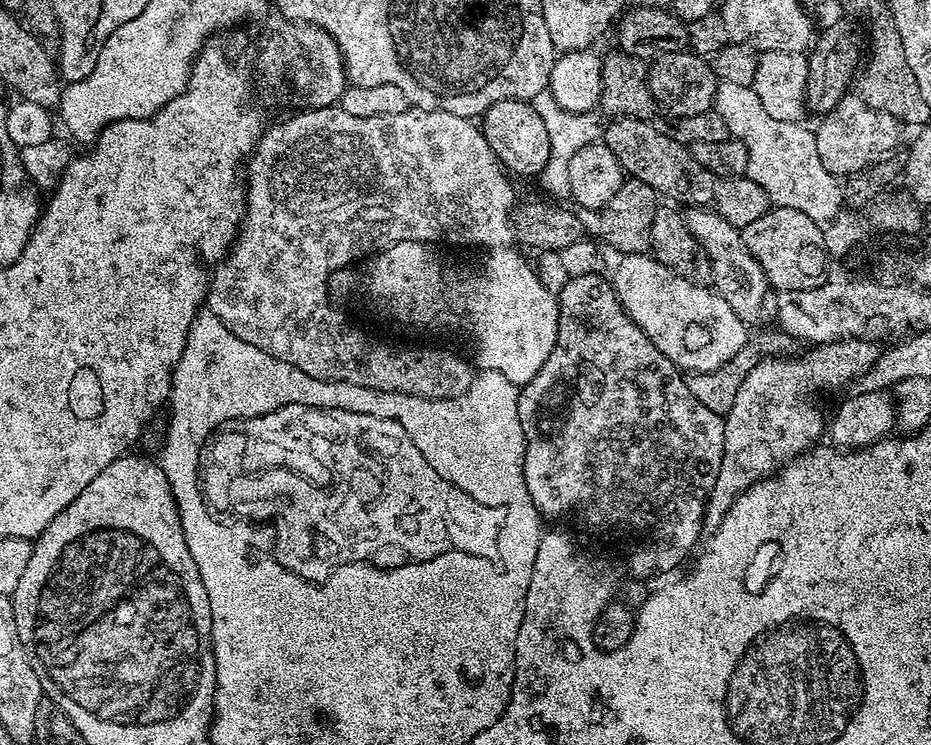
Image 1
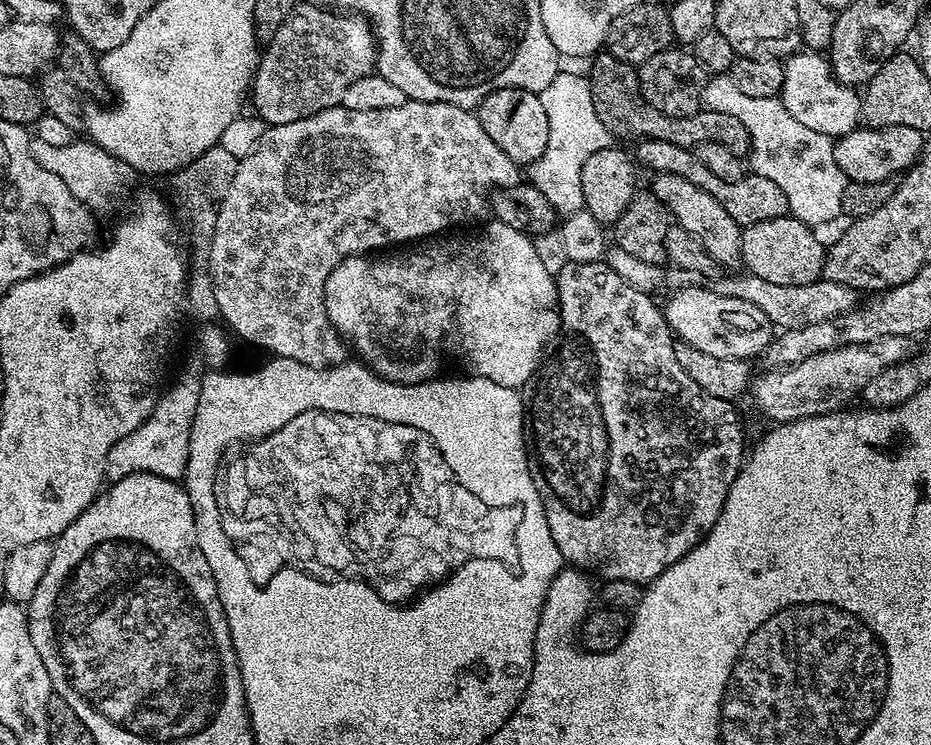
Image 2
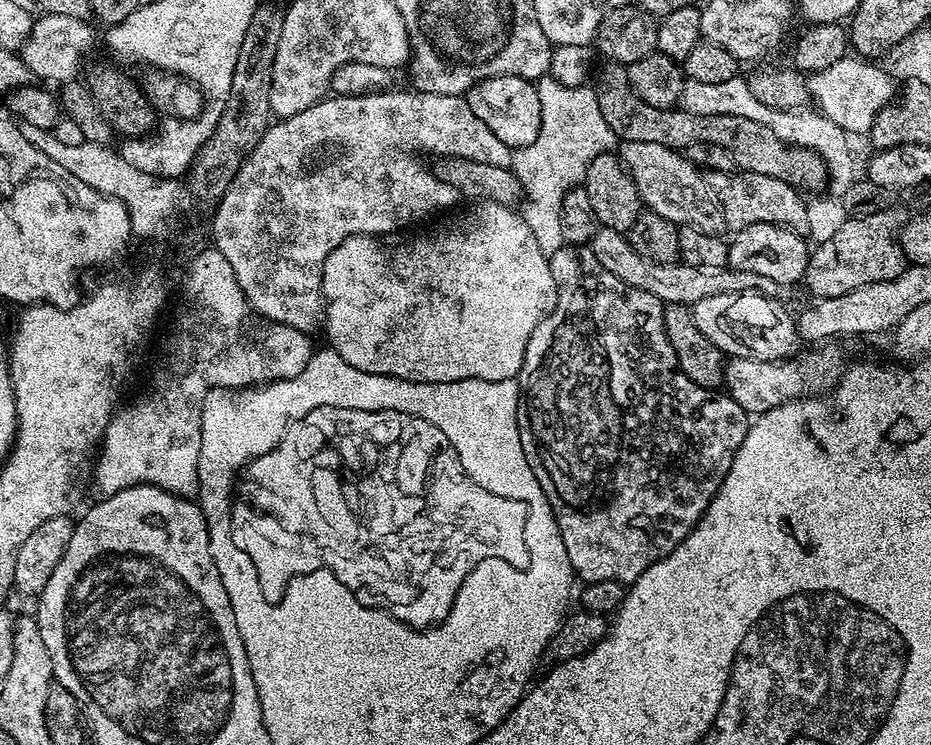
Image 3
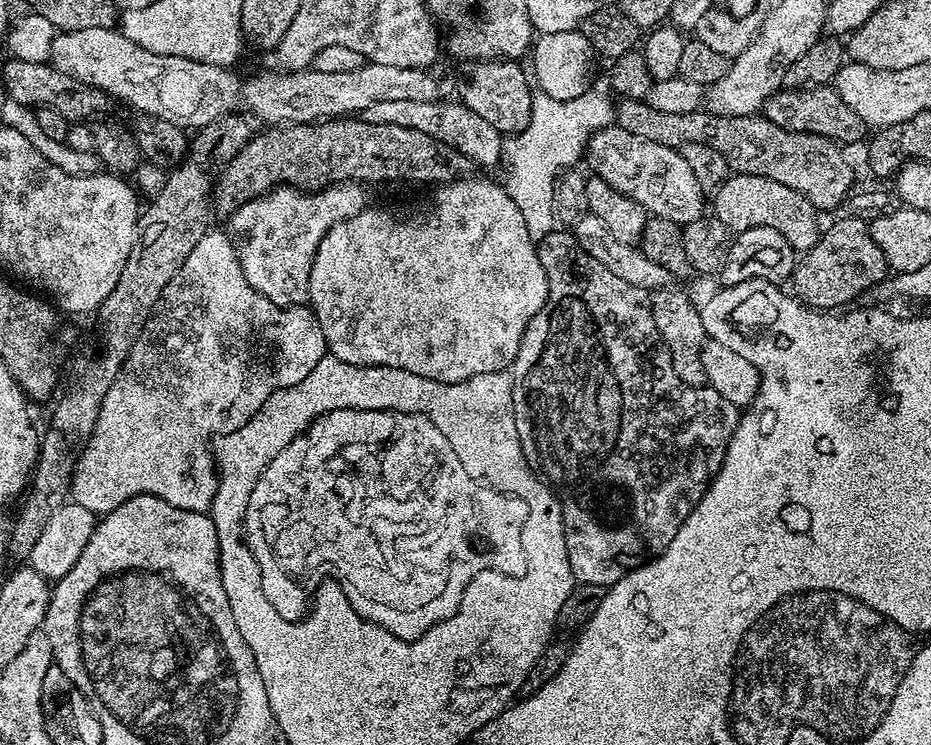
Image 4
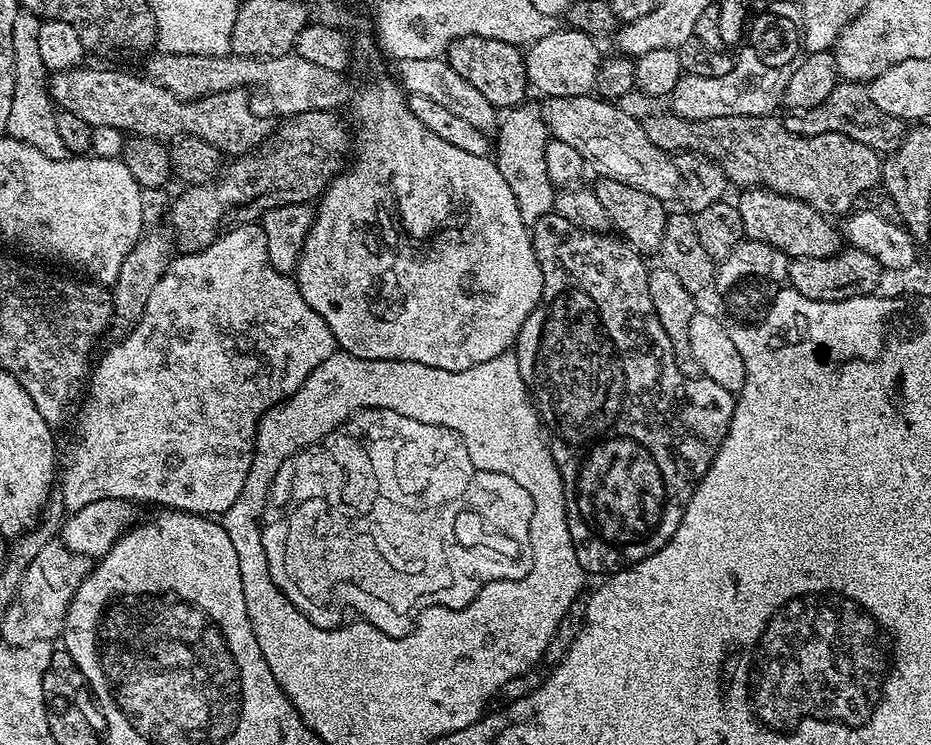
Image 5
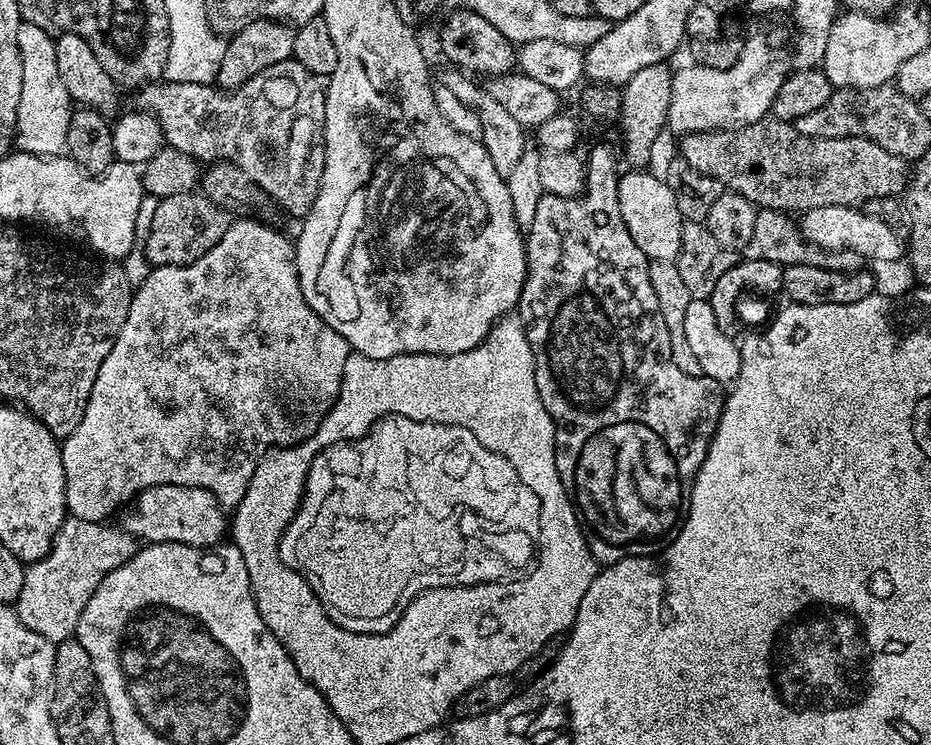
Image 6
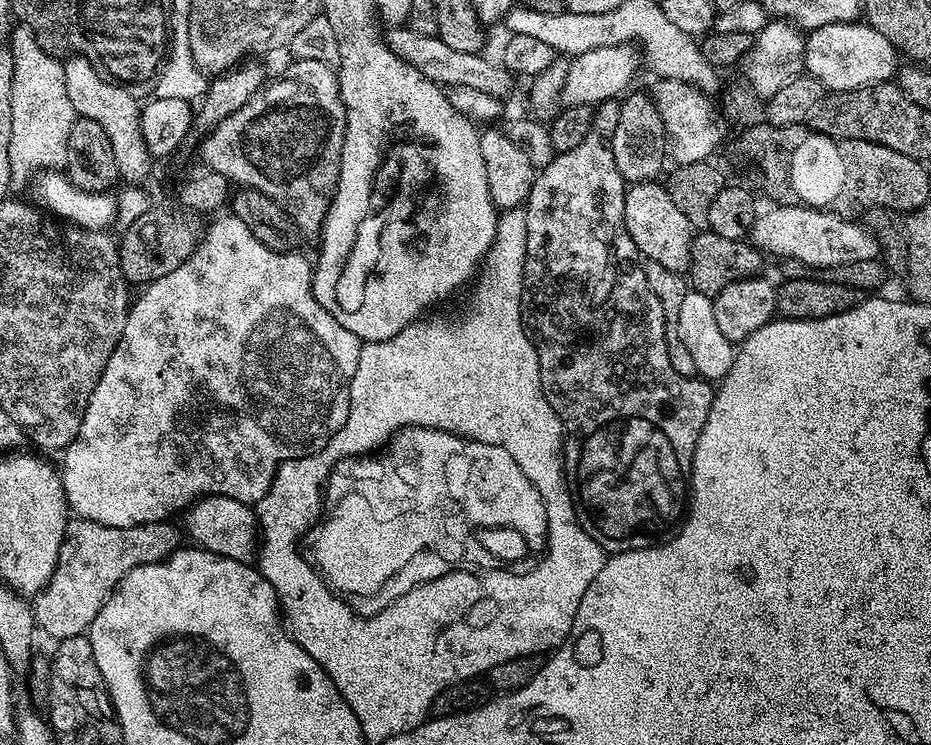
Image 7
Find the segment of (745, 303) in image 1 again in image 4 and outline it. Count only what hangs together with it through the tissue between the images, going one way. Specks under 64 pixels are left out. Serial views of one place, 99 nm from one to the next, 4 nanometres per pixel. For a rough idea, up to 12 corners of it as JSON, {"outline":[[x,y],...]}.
{"outline":[[619,126],[592,133],[595,175],[683,226],[706,193],[677,149]]}

